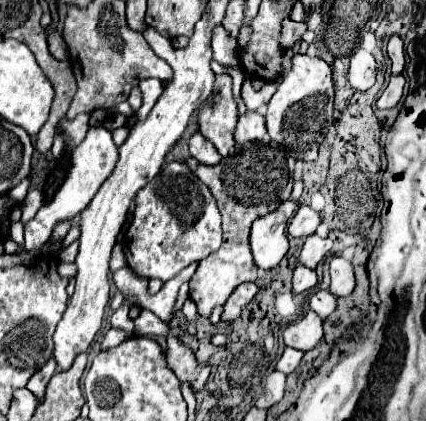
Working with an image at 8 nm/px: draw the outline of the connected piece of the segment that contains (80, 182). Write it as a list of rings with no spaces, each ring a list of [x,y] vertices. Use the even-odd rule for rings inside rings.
[[[103,126],[89,128],[83,142],[73,150],[71,166],[65,174],[65,180],[63,180],[61,188],[55,192],[53,200],[43,204],[43,208],[39,208],[35,218],[25,224],[25,248],[27,250],[39,250],[49,240],[49,236],[51,236],[51,232],[53,232],[53,228],[59,220],[75,218],[81,210],[85,210],[87,204],[91,202],[91,198],[95,196],[95,192],[99,190],[99,186],[113,172],[115,162],[117,162],[117,146],[111,138],[111,132],[105,130]]]

